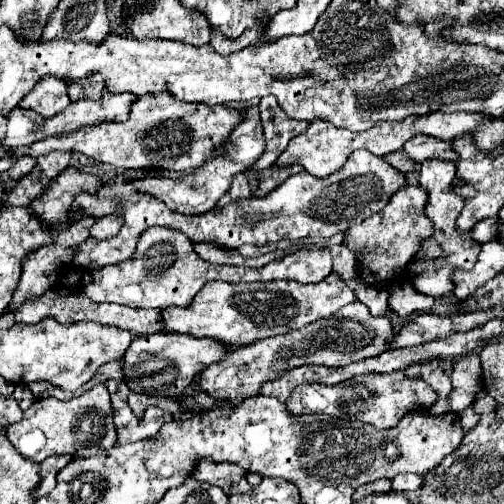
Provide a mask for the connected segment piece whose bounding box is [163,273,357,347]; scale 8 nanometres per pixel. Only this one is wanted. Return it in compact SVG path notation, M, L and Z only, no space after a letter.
M331 273L321 283L303 285L297 281L271 281L271 283L207 283L193 299L189 307L169 307L163 311L165 331L185 333L191 337L211 337L225 345L239 347L249 345L255 339L271 335L285 335L293 329L301 329L317 319L331 317L347 303L357 301L353 291Z

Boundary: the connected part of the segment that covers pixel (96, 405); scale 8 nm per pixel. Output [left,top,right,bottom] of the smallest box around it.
[7,383,117,463]

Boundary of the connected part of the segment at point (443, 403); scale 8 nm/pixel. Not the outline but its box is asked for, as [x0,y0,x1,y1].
[405,359,453,415]

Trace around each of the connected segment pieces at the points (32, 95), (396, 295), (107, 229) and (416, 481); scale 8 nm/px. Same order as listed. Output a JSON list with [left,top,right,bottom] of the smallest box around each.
[[19,77,71,117],[389,281,433,317],[89,215,123,239],[393,473,423,491]]

